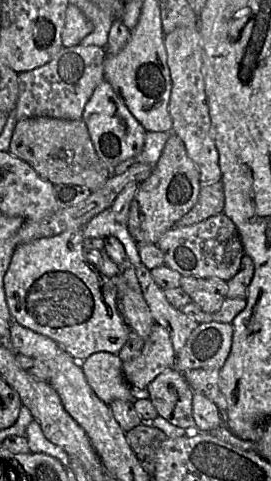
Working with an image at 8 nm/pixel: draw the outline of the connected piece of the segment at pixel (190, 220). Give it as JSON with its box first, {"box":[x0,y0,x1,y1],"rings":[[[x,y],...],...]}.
{"box":[173,181,224,228],"rings":[[[221,181],[202,184],[197,203],[175,223],[173,228],[192,226],[210,217],[223,214],[224,200]]]}

